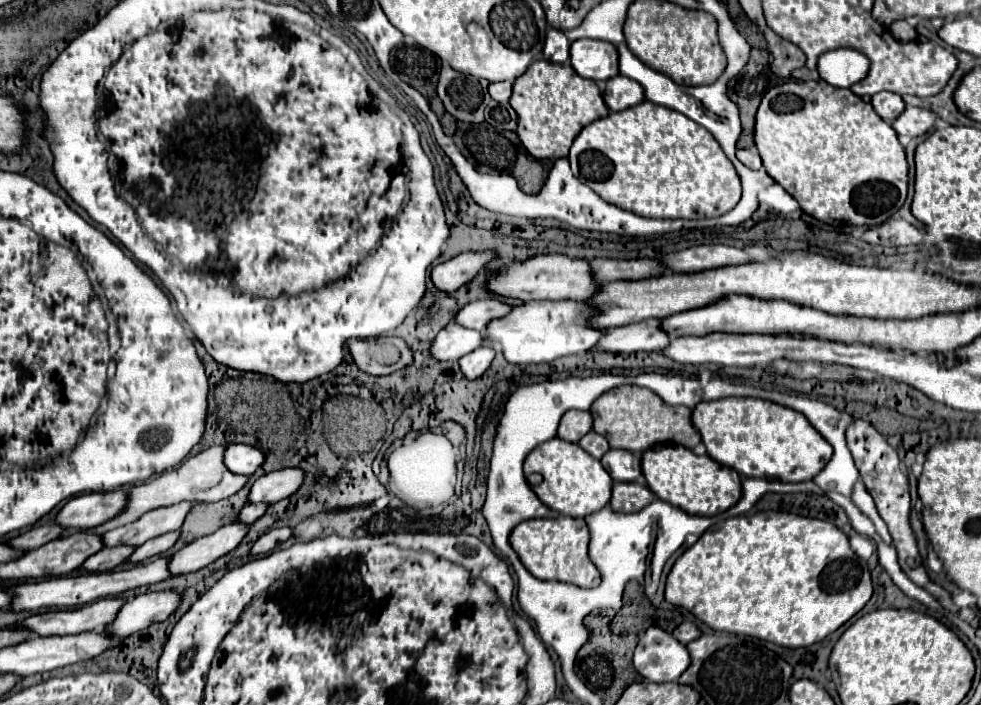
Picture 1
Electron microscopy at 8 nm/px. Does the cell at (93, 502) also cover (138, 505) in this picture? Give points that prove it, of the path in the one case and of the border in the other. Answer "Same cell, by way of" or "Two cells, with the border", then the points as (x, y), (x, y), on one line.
Two cells, with the border (91, 531), (94, 527), (102, 526), (104, 523), (117, 518), (118, 515), (121, 515), (128, 509), (130, 502), (128, 488)

